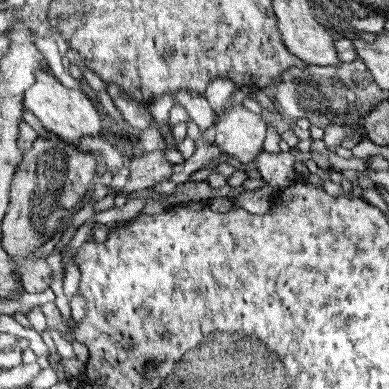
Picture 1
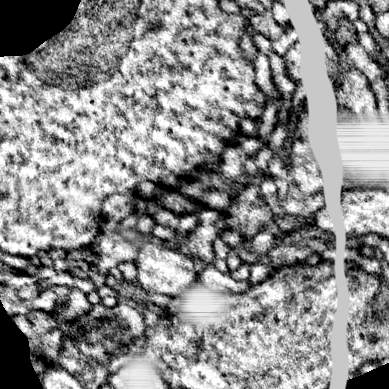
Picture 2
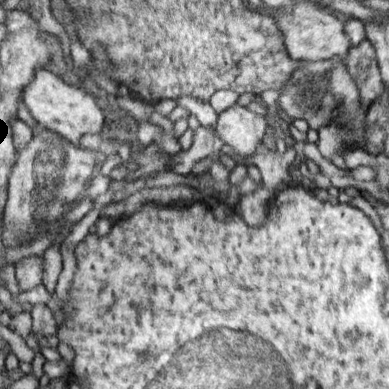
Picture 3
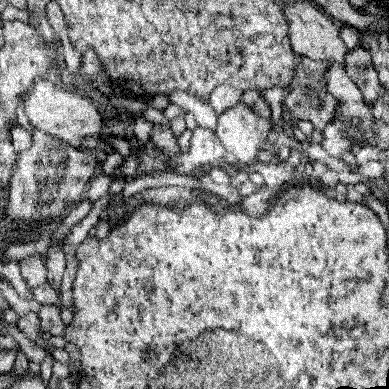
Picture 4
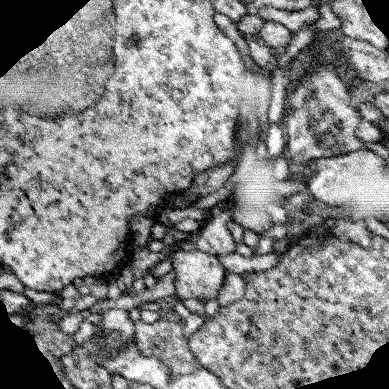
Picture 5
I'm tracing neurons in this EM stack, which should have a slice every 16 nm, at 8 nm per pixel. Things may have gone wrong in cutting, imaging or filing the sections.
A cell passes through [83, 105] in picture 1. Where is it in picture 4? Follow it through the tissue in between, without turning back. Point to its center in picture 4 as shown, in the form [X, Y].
[68, 117]

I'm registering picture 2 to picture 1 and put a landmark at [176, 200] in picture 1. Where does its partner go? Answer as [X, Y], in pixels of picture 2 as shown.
[193, 184]

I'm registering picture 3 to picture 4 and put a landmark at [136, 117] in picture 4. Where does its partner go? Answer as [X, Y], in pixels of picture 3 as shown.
[140, 120]

